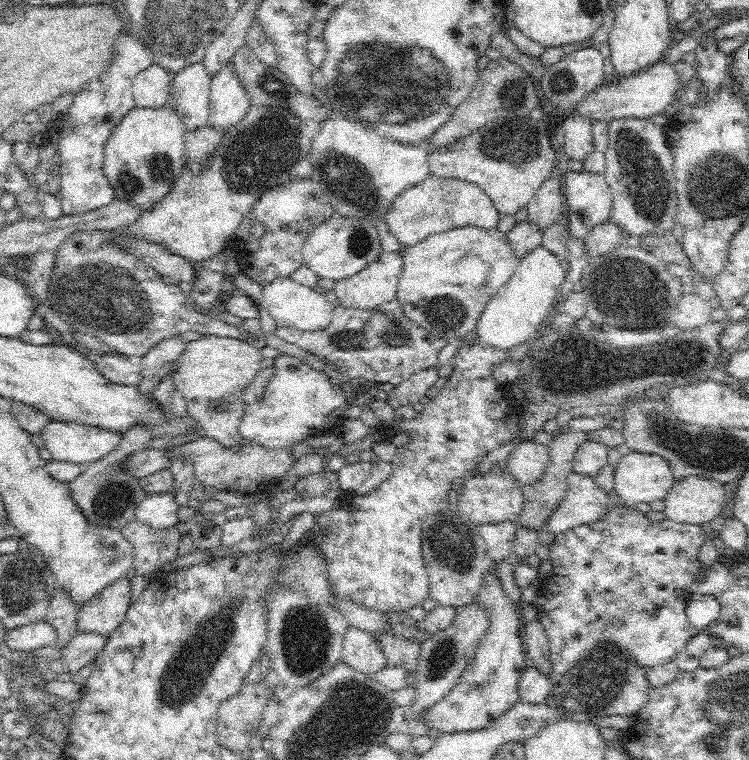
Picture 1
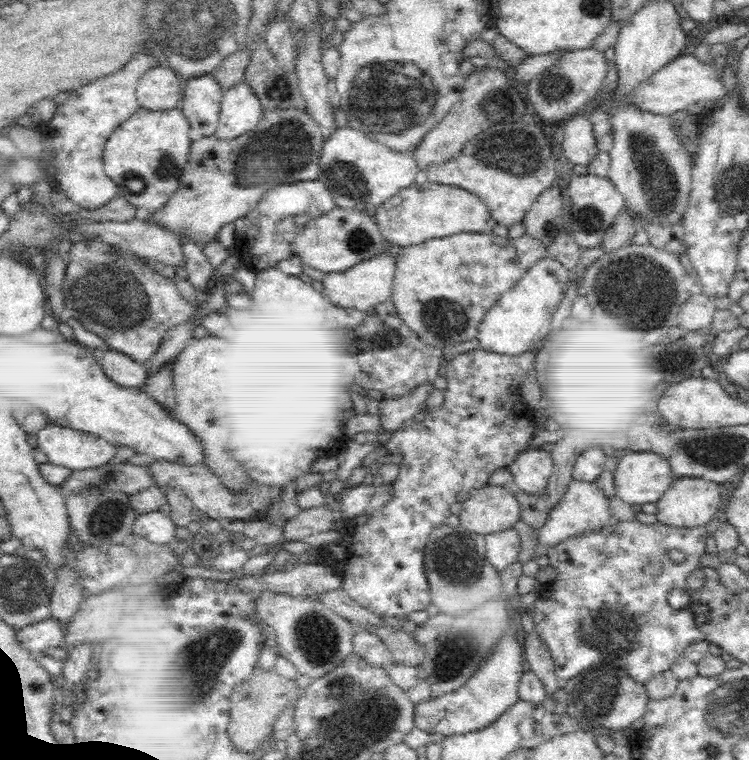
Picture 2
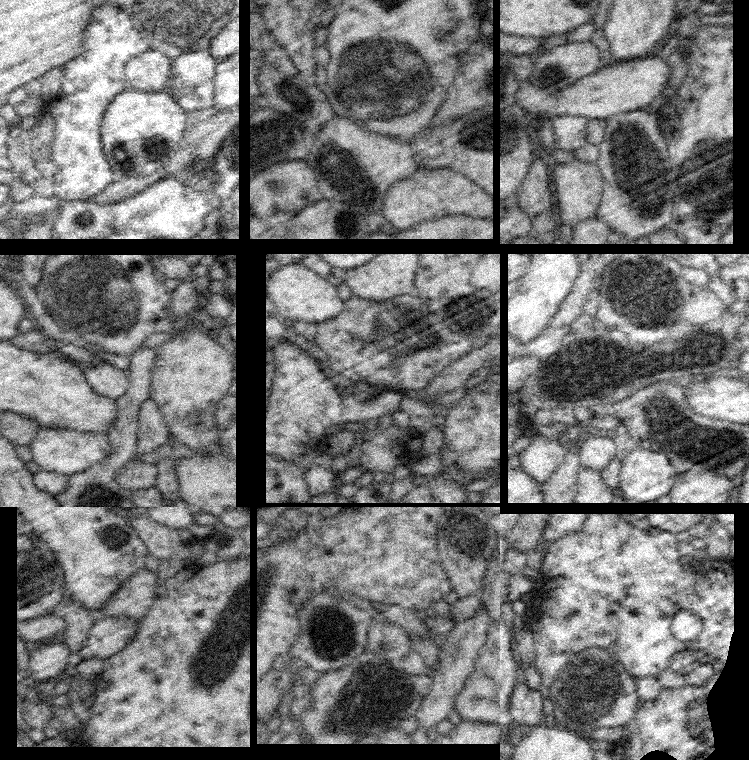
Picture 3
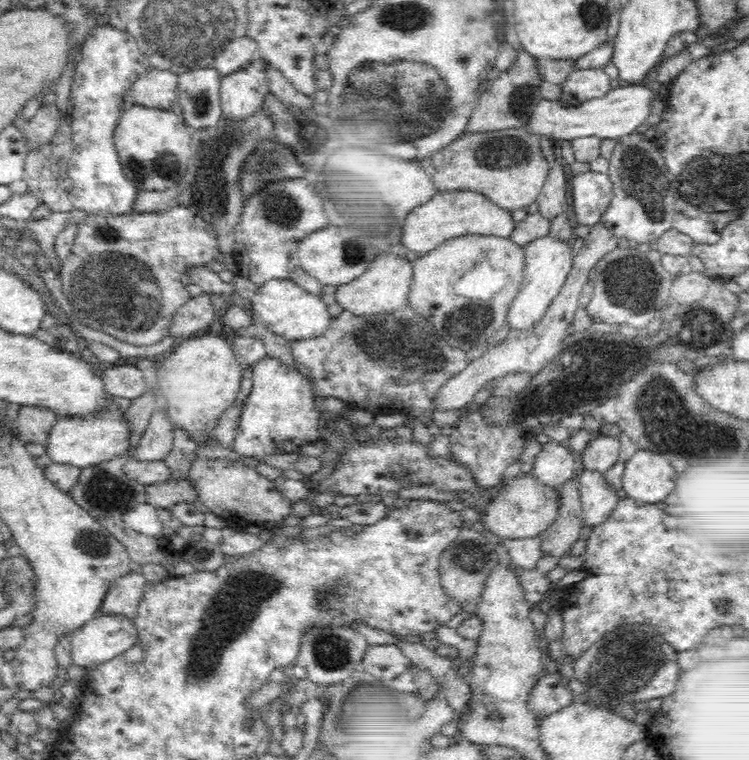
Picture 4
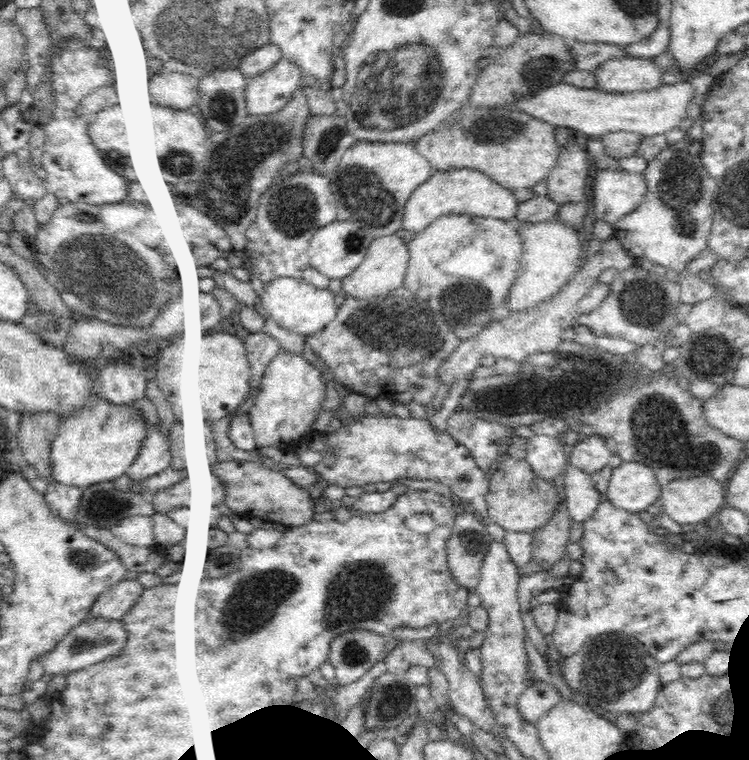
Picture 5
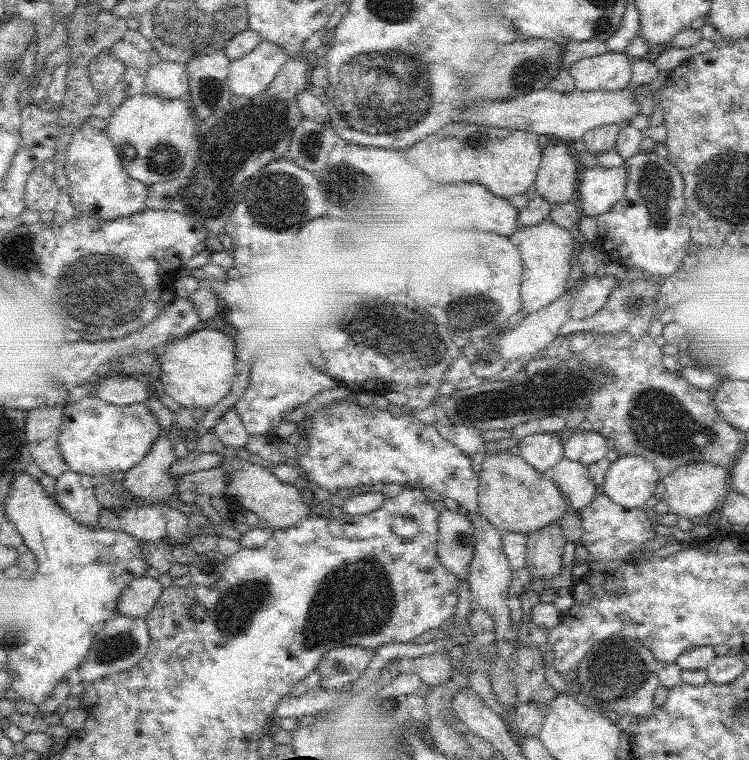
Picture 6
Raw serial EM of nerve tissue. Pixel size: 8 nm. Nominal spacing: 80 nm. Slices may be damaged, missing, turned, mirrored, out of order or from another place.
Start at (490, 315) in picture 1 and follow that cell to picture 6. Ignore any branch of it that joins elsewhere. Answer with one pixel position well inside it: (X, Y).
(547, 250)

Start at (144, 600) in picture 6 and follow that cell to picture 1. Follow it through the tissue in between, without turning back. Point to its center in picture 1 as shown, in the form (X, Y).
(111, 608)

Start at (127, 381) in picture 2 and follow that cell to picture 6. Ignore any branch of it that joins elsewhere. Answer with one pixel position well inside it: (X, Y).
(115, 390)

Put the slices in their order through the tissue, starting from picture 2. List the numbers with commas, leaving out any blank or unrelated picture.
2, 1, 3, 4, 5, 6

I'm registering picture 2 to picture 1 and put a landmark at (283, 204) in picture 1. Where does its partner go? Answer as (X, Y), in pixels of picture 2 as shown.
(284, 199)

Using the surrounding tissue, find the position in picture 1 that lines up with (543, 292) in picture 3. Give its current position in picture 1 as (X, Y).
(528, 292)

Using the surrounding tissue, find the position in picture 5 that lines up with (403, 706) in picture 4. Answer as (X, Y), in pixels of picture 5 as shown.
(415, 698)

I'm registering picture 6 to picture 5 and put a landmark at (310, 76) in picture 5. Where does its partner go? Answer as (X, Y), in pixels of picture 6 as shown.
(292, 67)

